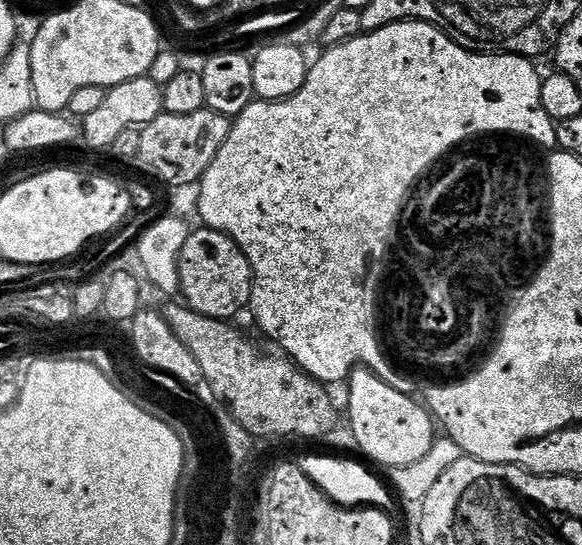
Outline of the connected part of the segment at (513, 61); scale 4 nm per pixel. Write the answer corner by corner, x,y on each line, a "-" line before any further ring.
398,20
395,24
385,24
382,28
365,31
361,35
353,36
350,40
345,40
342,44
329,47
327,51
328,53
317,64
315,61
309,67
308,76
304,79
304,85
290,99
254,102
250,106
246,106
246,110
242,110
242,114
232,120
230,138
226,138
226,146
222,146
222,150
218,150
218,158
214,158
214,162
210,162
206,174
198,181
198,189
200,188
200,216
205,220
203,223
215,230
215,232
225,232
250,262
254,281
250,312
252,308
253,314
256,315
257,326
281,348
277,349
285,357
290,358
293,364
298,365
303,372
308,373
309,376
314,377
315,380
320,381
325,386
333,386
332,384
340,383
340,385
343,385
351,377
353,370
358,367
380,368
380,352
376,352
376,340
372,340
372,296
368,289
368,267
370,266
370,258
379,248
384,246
384,240
388,240
388,232
392,232
392,220
396,220
396,208
400,208
400,200
404,197
404,188
408,188
408,184
412,184
412,180
416,180
416,172
420,172
420,168
424,168
424,164
428,164
428,160
432,160
432,156
440,156
440,152
444,152
444,148
448,148
448,144
456,144
456,140
460,140
460,136
464,136
468,132
484,132
484,128
512,128
512,132
528,132
528,136
536,136
536,140
544,140
544,144
557,144
557,121
552,120
550,114
546,114
546,110
542,106
542,76
541,73
536,73
536,68
532,65
535,63
529,57
489,54
483,50
463,48
461,44
450,39
446,33
435,28
433,24
424,23
423,20

